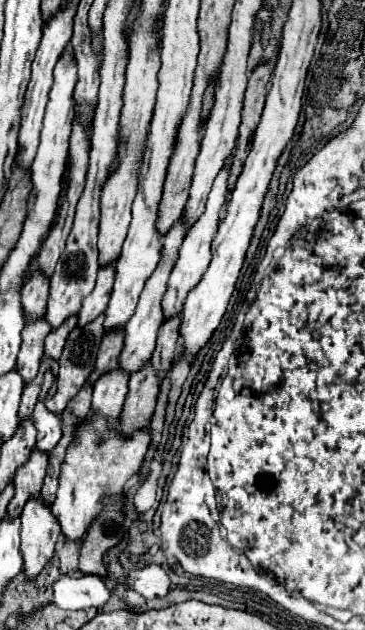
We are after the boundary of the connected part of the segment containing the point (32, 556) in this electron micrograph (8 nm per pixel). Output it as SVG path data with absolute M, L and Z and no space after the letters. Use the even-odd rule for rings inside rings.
M41 497L31 499L21 513L21 555L23 571L29 581L33 581L53 557L57 539L59 527L51 507L45 507Z

